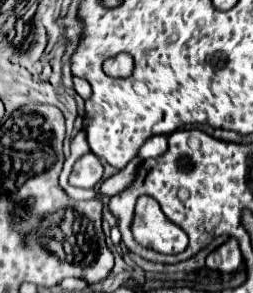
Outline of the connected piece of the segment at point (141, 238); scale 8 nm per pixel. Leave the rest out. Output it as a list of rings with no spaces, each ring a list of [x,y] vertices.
[[[149,195],[137,199],[131,233],[137,243],[159,253],[181,253],[187,247],[187,235],[163,215],[161,207]]]

